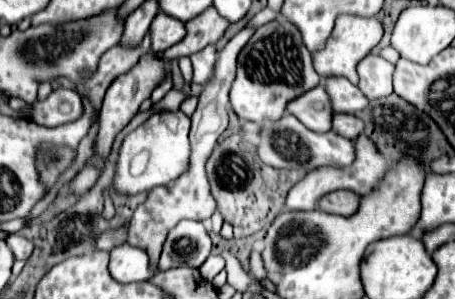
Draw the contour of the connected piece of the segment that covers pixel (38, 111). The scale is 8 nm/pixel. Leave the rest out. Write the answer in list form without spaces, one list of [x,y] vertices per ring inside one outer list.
[[[53,91],[45,101],[33,103],[31,119],[43,127],[59,127],[81,115],[81,97],[75,91]]]

